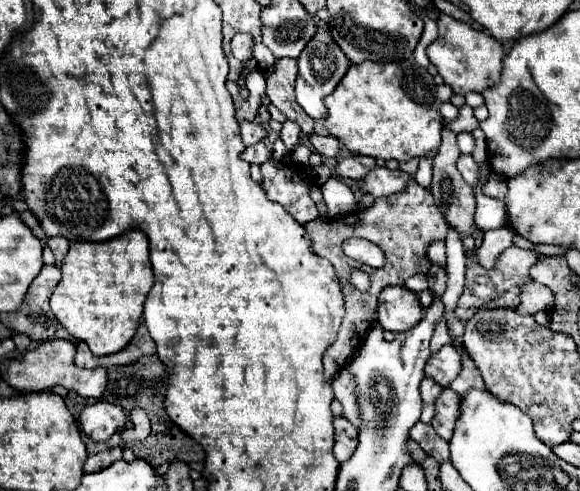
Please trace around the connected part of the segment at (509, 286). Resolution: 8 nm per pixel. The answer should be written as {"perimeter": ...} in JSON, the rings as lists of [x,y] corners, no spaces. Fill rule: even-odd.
{"perimeter":[[[508,247],[496,261],[494,269],[484,269],[478,265],[476,257],[470,257],[468,261],[468,271],[466,271],[466,289],[458,301],[456,307],[456,317],[460,321],[468,321],[476,311],[480,309],[496,309],[496,307],[518,307],[520,303],[520,285],[530,281],[528,269],[536,263],[534,251],[518,249],[518,247]]]}

